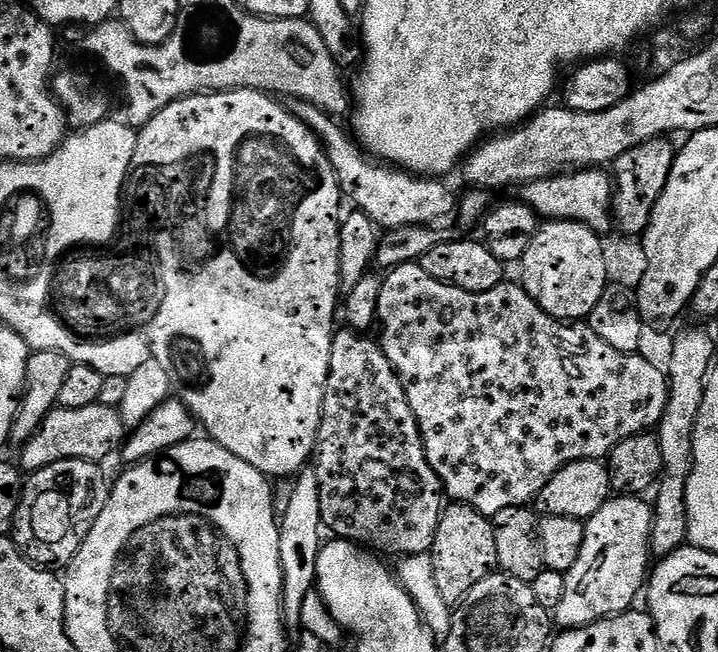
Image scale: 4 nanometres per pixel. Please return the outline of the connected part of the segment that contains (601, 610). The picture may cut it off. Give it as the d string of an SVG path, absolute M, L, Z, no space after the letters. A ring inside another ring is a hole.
M613 495L585 523L578 562L565 575L566 594L554 609L557 629L581 628L629 611L650 575L652 505L639 495Z

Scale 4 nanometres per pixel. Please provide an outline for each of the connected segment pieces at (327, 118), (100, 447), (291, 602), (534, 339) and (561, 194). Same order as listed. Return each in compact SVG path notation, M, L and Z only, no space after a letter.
M291 100L287 109L294 114L311 132L319 138L323 152L334 170L339 183L341 195L348 197L359 211L368 215L371 220L384 230L405 228L408 225L435 227L438 222L446 222L455 215L458 200L443 185L444 182L431 177L419 177L413 173L383 166L370 164L357 144L357 141L339 125L340 122L328 113L314 106L313 103Z
M91 404L82 410L55 407L38 426L36 433L23 441L18 464L25 473L31 474L46 466L54 466L59 460L91 460L104 462L112 451L119 449L126 439L126 429L119 411L110 406Z
M308 466L295 477L292 484L292 493L290 494L290 503L286 506L284 512L279 513L278 523L280 533L278 534L278 562L282 562L282 598L280 599L280 609L284 611L284 626L289 633L300 632L302 625L302 602L316 588L316 567L318 566L318 554L322 543L322 502L318 494L318 474L315 467Z
M418 262L403 264L391 269L383 277L376 318L378 329L380 328L380 349L398 374L402 390L406 390L406 402L410 402L410 410L414 410L426 458L434 474L438 474L441 488L455 503L468 504L489 518L507 508L531 505L542 486L546 486L546 482L550 482L550 478L554 478L554 474L558 474L558 470L565 468L570 462L603 461L626 438L651 433L666 410L668 378L663 367L655 368L644 354L625 354L614 350L612 346L606 346L606 342L602 342L602 338L598 338L598 334L594 334L587 323L554 319L543 312L538 302L534 302L534 298L530 298L530 294L519 283L505 282L494 286L494 290L467 292L458 290L458 286L450 286L430 278L430 274L426 274L426 270L422 270Z
M582 168L570 172L561 172L559 176L551 176L535 180L519 189L519 199L536 211L537 216L545 221L576 220L598 234L613 231L612 194L614 180L607 171L598 168Z

